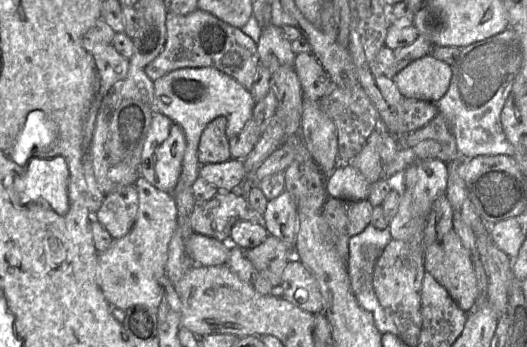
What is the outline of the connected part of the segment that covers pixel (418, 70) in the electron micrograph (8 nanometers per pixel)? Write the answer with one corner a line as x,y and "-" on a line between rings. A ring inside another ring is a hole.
429,54
407,65
392,80
404,98
436,103
447,92
451,76
452,66

